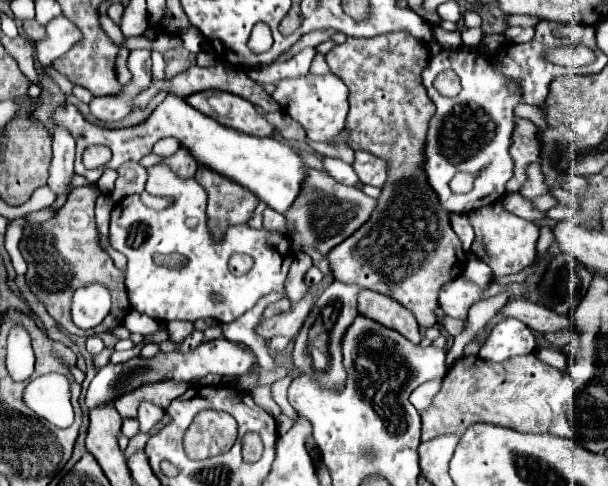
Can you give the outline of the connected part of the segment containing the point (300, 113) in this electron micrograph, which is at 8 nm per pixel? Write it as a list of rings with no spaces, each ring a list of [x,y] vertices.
[[[306,73],[302,77],[276,81],[274,85],[276,89],[271,95],[272,98],[282,105],[282,109],[292,119],[296,119],[306,129],[306,135],[312,141],[330,143],[336,139],[334,143],[346,143],[346,131],[342,129],[344,129],[344,119],[348,115],[348,89],[342,83],[342,79],[338,79],[334,73],[326,73],[326,75]]]

